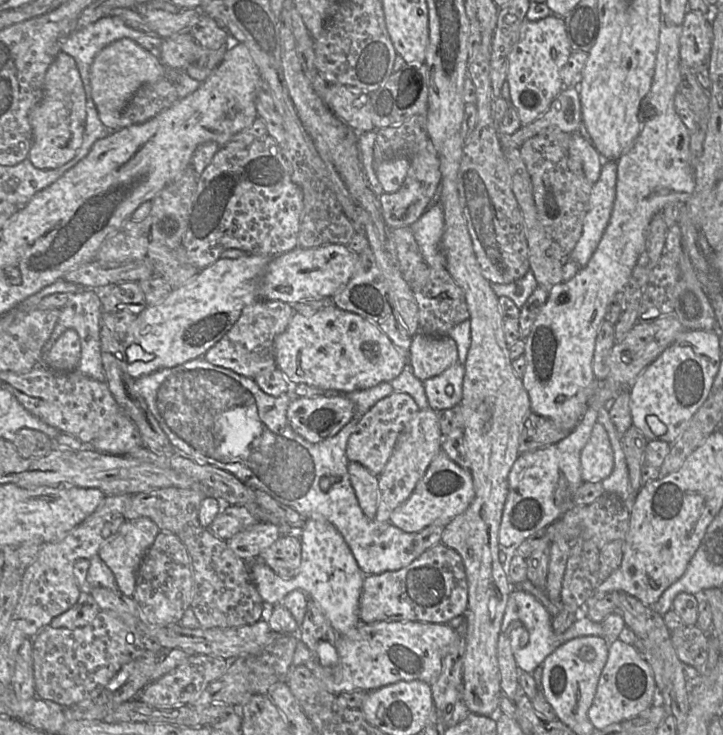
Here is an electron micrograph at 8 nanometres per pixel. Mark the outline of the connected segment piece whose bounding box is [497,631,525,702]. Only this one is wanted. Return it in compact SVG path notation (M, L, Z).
M501 631L499 634L497 658L501 677L501 692L513 702L517 702L525 694L519 684L519 668L511 649L511 640L506 631Z

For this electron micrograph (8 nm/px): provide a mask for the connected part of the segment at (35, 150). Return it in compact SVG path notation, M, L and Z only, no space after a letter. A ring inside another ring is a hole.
M60 51L44 79L43 96L28 113L32 143L27 156L35 168L52 170L69 162L83 140L86 119L86 95L75 60Z

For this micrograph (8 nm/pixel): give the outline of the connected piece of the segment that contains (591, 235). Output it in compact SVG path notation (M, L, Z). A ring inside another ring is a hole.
M616 161L603 163L599 179L593 184L580 239L563 265L564 280L569 280L587 265L609 223L617 183Z

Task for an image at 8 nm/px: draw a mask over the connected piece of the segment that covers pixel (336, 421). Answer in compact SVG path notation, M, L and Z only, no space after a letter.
M345 395L295 397L287 409L294 432L310 443L336 435L354 417L354 404Z

